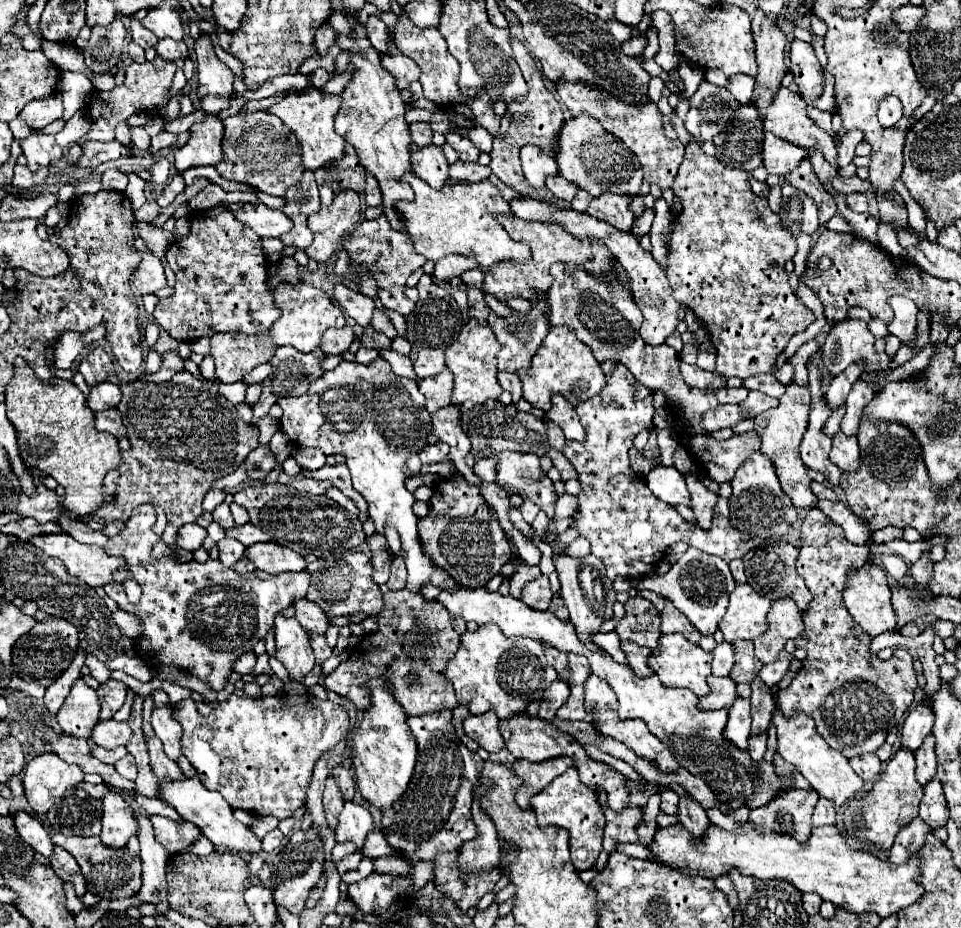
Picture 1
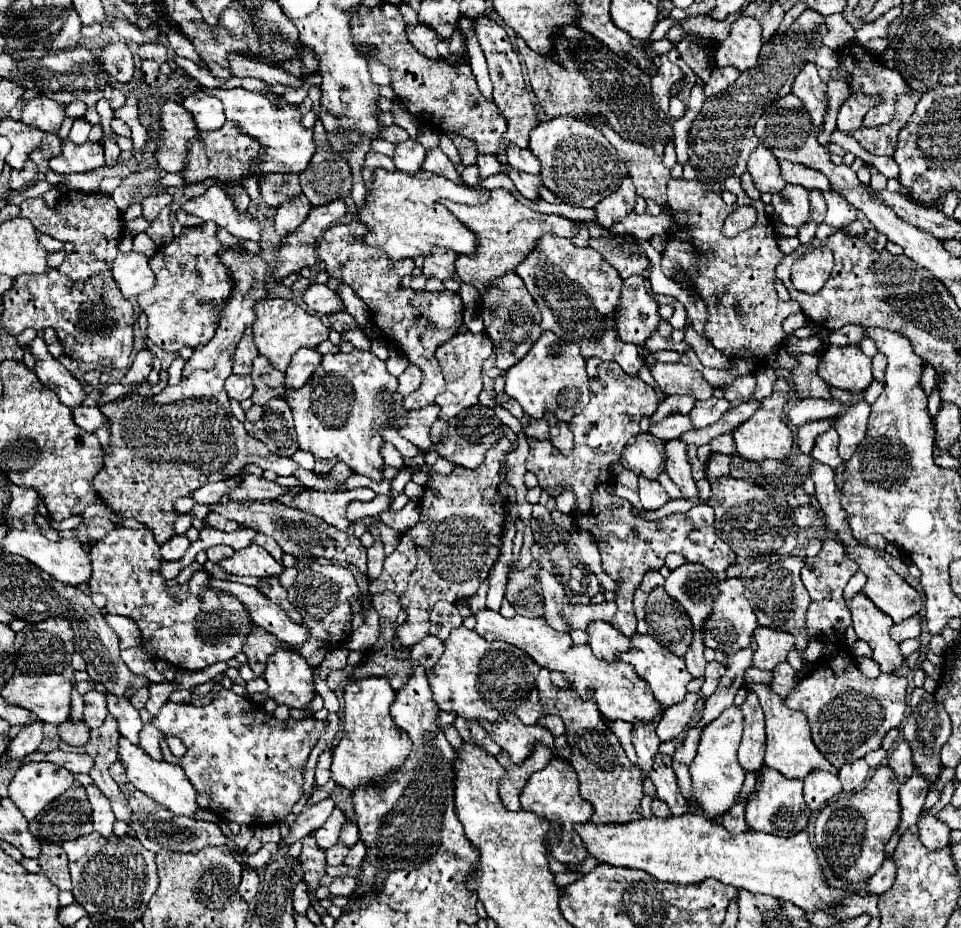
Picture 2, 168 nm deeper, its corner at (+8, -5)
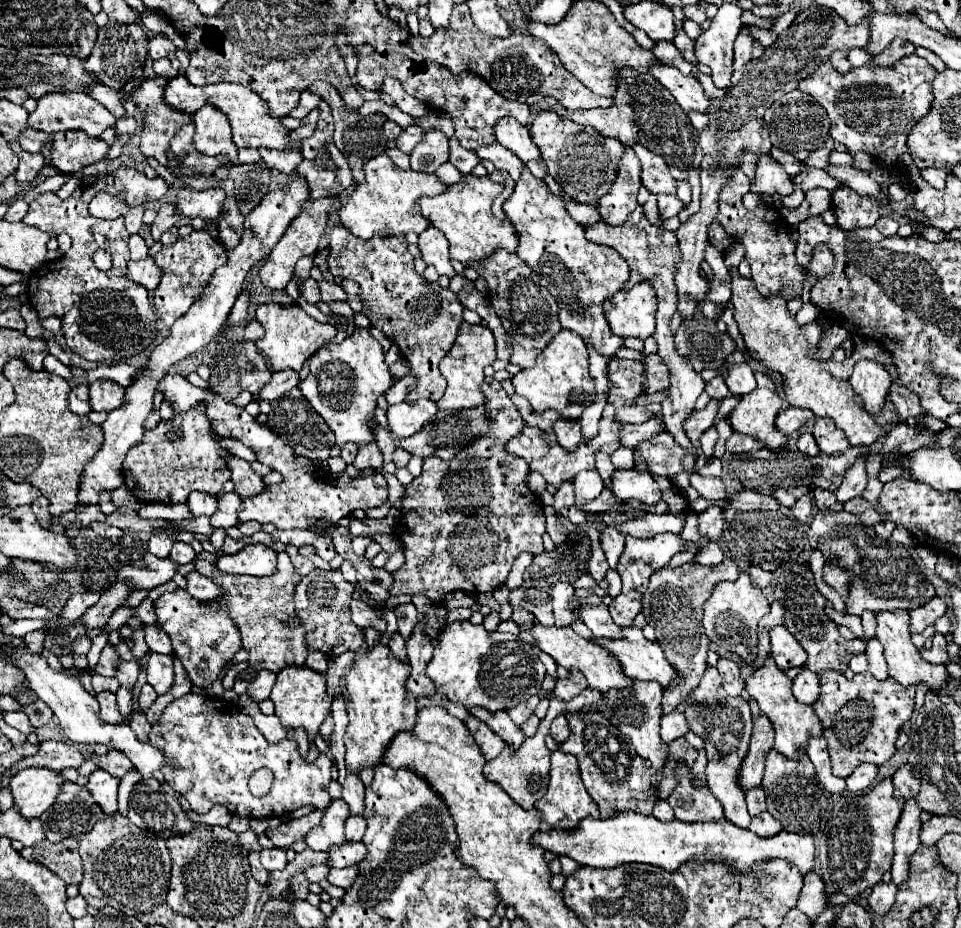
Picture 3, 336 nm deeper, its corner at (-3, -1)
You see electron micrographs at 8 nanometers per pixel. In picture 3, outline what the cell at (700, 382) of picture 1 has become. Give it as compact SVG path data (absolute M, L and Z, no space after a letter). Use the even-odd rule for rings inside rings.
M648 354L644 358L644 394L654 394L654 392L662 392L668 388L670 380L668 380L668 368L664 366L662 358L658 354Z

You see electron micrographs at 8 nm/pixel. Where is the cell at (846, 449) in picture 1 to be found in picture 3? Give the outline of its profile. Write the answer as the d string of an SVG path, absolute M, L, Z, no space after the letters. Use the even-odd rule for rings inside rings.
M818 418L814 422L812 434L816 438L816 444L820 448L822 454L838 454L850 448L848 440L844 438L844 434L834 426L834 422L830 418Z

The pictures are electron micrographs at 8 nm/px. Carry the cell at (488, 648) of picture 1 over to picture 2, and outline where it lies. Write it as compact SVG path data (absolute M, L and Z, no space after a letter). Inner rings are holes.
M455 628L445 640L445 652L427 676L437 706L445 712L455 712L465 720L495 722L501 714L517 710L529 698L539 674L537 662L523 650L507 642L487 642L475 630Z

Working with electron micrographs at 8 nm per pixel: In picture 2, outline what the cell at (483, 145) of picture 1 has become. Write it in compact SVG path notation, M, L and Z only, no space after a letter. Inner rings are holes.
M479 154L477 156L477 166L481 170L481 178L487 178L491 174L501 172L501 164L499 164L497 156L493 156L493 154Z

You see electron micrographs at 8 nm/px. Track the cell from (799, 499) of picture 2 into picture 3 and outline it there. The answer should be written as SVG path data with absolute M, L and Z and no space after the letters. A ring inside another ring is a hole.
M800 486L800 488L776 488L772 496L782 506L792 506L802 494L808 494L808 492L810 492L810 488L806 488L806 486Z

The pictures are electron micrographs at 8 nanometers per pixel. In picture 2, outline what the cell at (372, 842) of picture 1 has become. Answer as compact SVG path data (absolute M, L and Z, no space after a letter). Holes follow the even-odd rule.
M359 840L351 850L349 850L349 854L347 854L347 858L345 858L345 864L347 866L361 866L361 862L363 862L363 858L365 858L365 844Z

